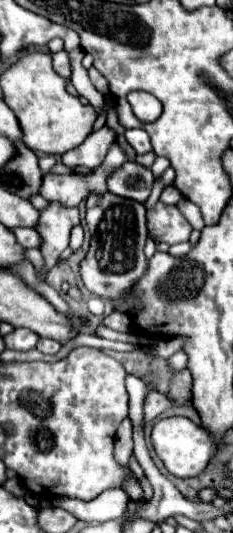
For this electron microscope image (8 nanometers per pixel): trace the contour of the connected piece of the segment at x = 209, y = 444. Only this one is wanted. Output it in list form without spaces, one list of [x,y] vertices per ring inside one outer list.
[[[173,416],[173,418],[163,418],[155,424],[153,434],[151,434],[153,446],[157,456],[163,460],[165,468],[179,476],[179,478],[191,478],[191,476],[199,476],[207,464],[211,462],[211,458],[217,452],[217,444],[211,440],[209,432],[205,428],[201,428],[199,424],[191,422],[189,418],[183,416]]]

